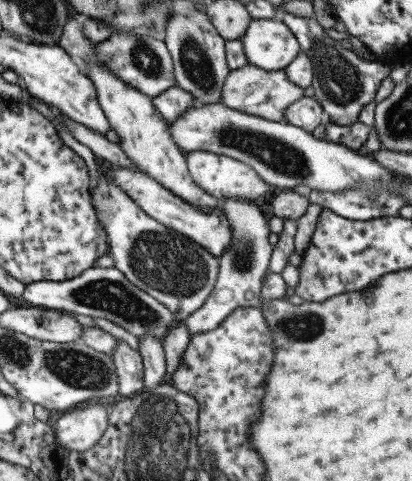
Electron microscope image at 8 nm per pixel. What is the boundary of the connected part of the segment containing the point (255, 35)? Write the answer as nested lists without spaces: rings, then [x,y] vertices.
[[[252,19],[241,42],[249,65],[284,70],[300,53],[300,44],[279,19]]]

